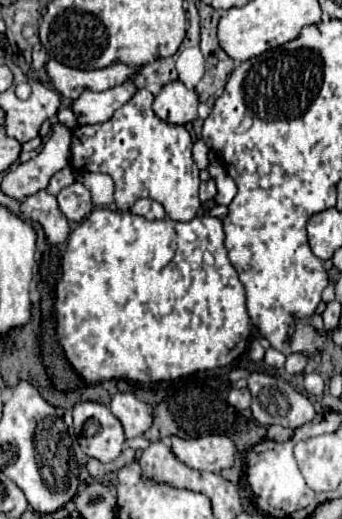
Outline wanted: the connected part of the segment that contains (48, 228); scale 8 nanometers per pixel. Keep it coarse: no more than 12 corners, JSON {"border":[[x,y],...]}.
{"border":[[46,189],[22,199],[20,211],[42,225],[52,245],[70,233],[56,197]]}

